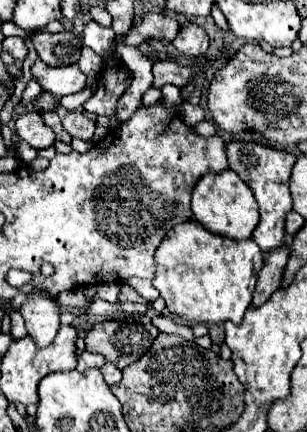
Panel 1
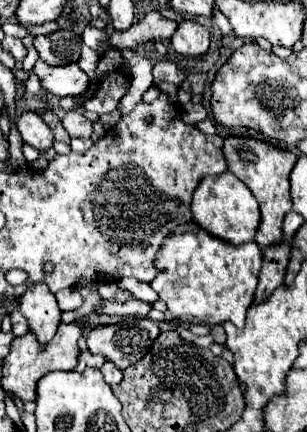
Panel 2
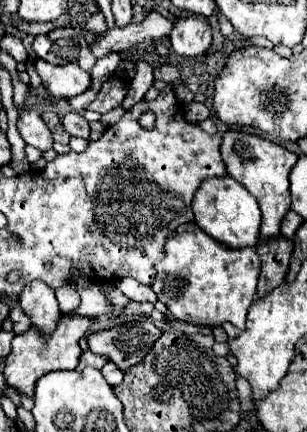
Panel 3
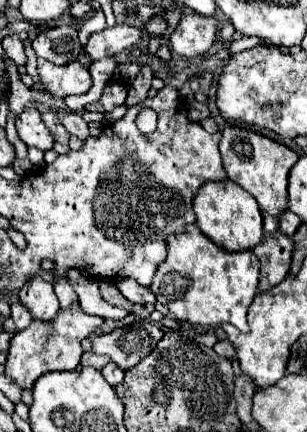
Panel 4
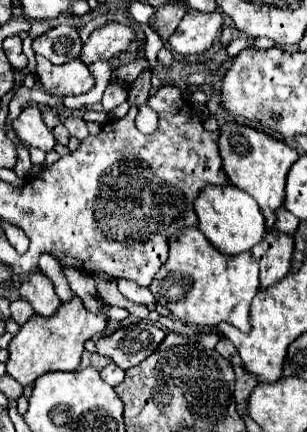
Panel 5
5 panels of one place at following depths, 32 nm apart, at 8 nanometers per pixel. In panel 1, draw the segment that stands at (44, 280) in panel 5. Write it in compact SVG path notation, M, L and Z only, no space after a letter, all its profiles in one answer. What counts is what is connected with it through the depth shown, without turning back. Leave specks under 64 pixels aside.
M34 290L22 304L20 314L26 320L28 336L32 336L38 348L46 348L48 344L52 344L60 328L60 314L48 292Z

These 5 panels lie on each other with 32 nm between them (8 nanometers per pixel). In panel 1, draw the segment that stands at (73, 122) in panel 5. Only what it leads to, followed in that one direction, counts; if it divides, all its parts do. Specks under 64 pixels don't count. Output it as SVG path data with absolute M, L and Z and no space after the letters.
M80 110L66 112L66 114L62 116L62 126L64 126L64 130L66 130L72 138L92 140L92 136L94 136L94 120L86 118Z

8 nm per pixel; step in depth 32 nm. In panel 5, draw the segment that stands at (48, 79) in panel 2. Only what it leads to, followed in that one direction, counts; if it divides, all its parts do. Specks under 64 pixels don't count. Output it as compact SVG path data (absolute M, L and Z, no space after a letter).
M36 56L36 64L38 64L36 70L42 86L46 88L46 92L54 96L60 96L60 98L78 96L78 94L86 94L94 86L94 78L88 66L82 64L80 60L54 66L46 58Z

